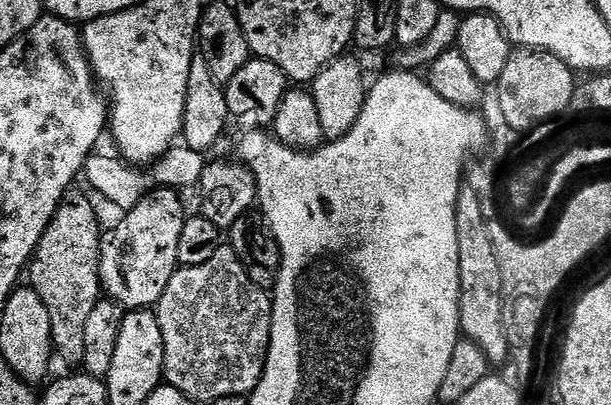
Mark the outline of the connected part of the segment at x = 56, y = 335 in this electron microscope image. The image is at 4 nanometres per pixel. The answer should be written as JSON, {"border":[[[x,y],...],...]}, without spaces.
{"border":[[[79,188],[65,194],[54,212],[46,232],[41,236],[26,274],[32,277],[31,289],[42,296],[46,312],[50,312],[52,345],[55,353],[72,368],[79,367],[86,352],[86,320],[102,297],[100,284],[100,214],[96,206]]]}

